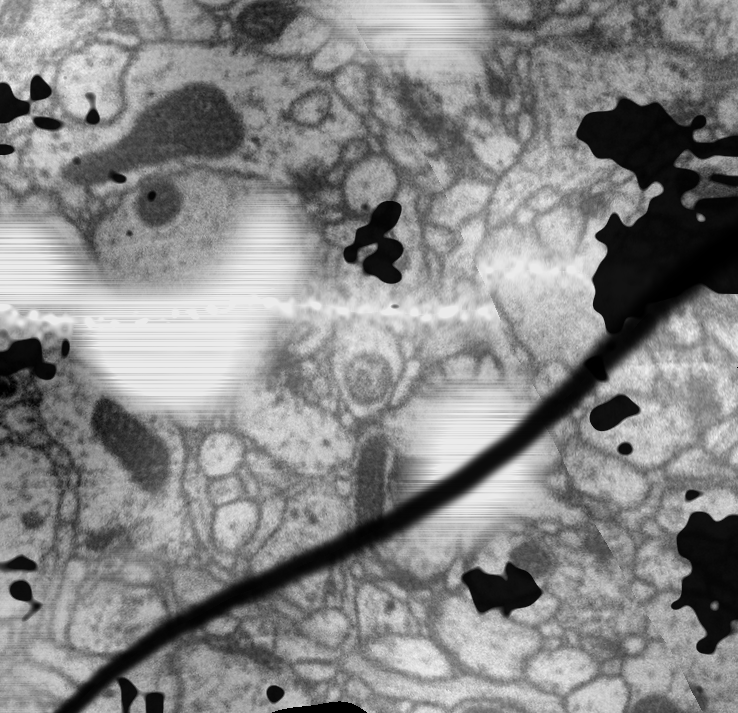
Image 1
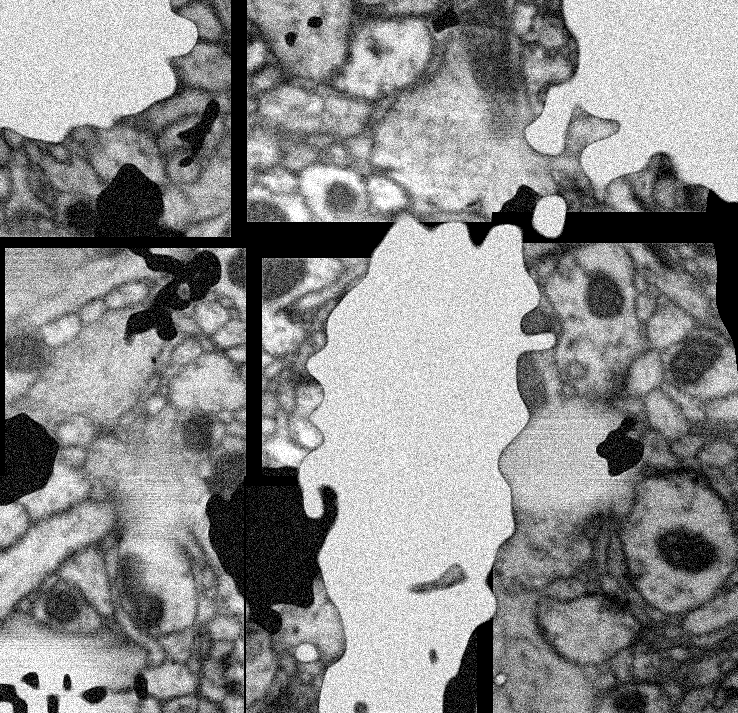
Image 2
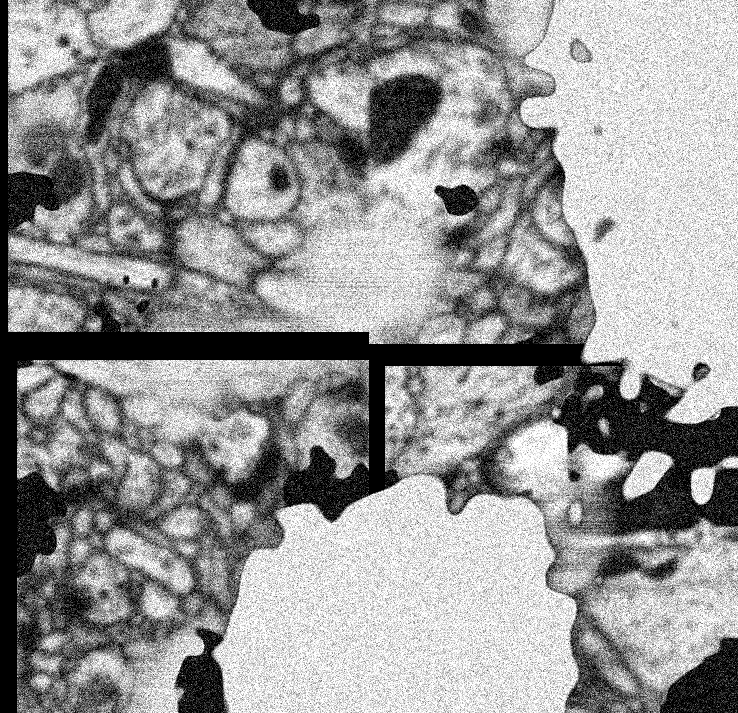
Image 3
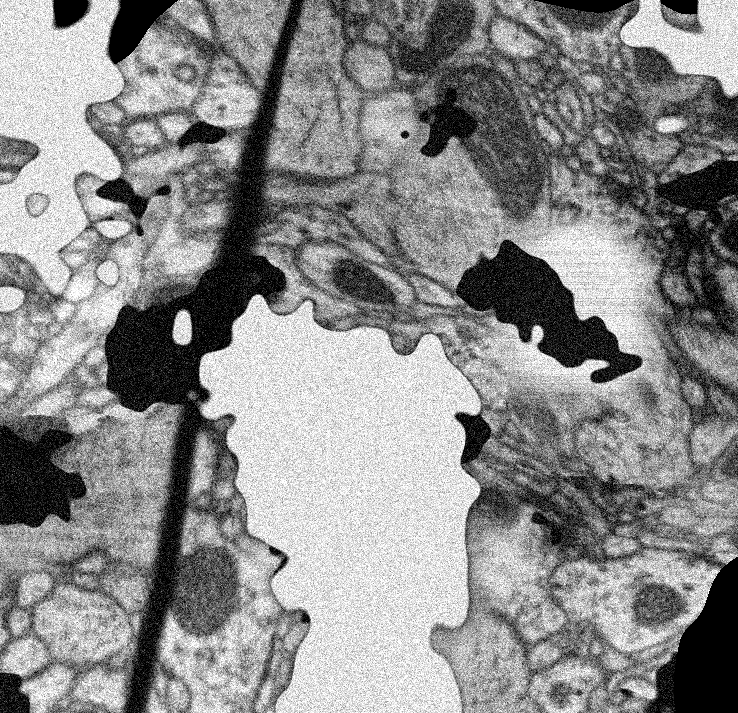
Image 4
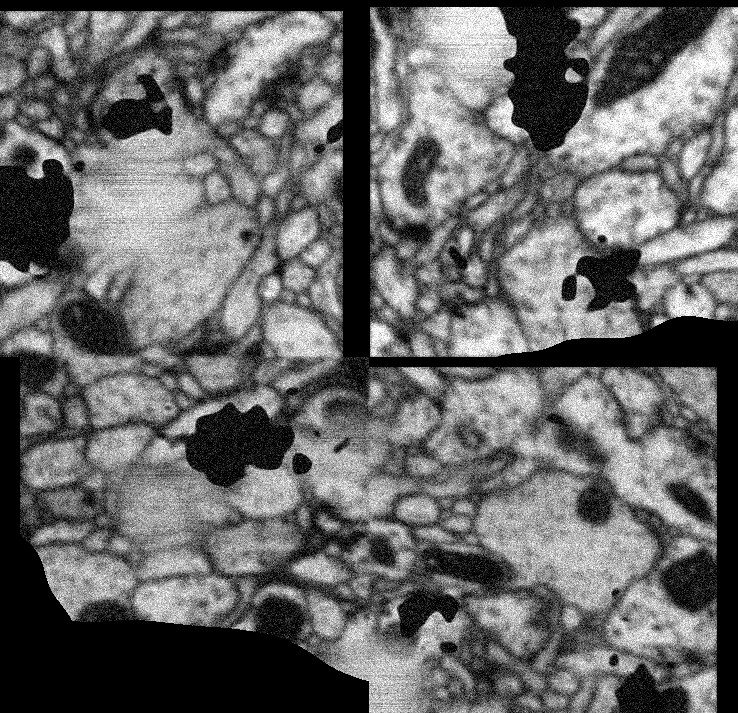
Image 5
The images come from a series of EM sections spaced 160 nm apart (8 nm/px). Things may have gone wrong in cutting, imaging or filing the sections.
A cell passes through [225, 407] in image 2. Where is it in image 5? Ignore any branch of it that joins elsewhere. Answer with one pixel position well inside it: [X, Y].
[305, 344]

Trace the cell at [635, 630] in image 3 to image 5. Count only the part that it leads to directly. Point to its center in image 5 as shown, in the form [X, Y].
[565, 533]

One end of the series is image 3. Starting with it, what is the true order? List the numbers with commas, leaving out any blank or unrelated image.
3, 1, 5, 2, 4

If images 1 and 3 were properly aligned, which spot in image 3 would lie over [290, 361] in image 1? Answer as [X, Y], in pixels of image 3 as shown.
[22, 677]

